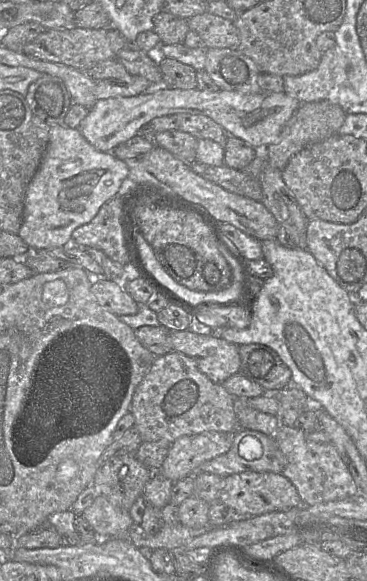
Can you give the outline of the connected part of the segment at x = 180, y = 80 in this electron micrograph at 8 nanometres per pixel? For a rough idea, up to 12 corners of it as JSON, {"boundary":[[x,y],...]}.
{"boundary":[[158,48],[147,54],[159,66],[163,86],[197,87],[192,66],[165,57]]}

